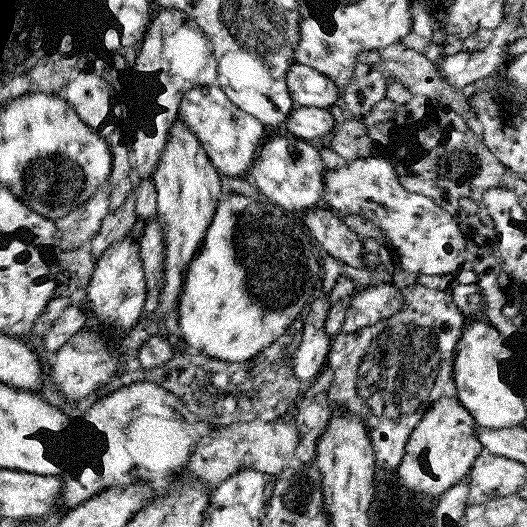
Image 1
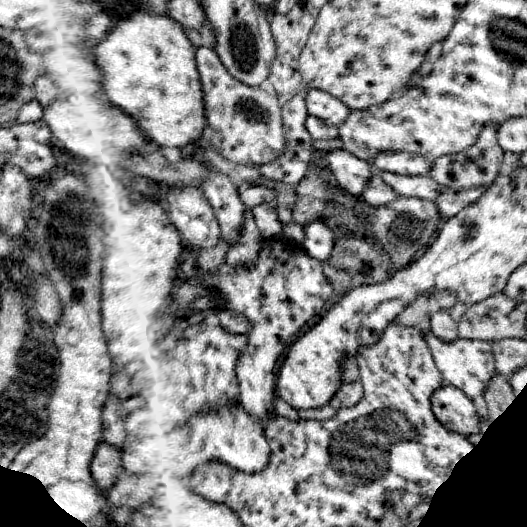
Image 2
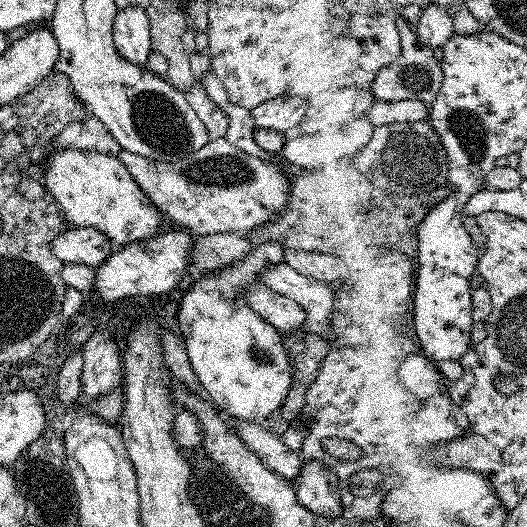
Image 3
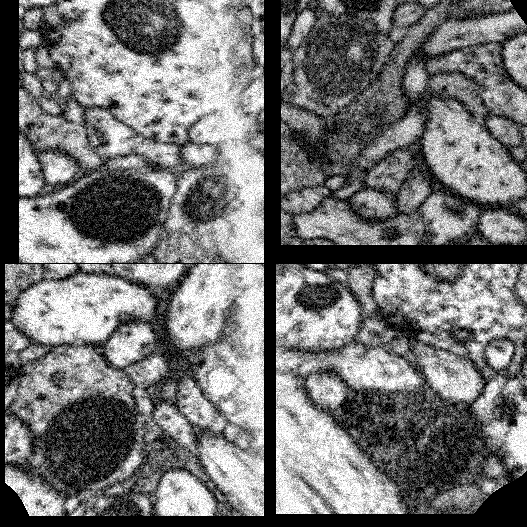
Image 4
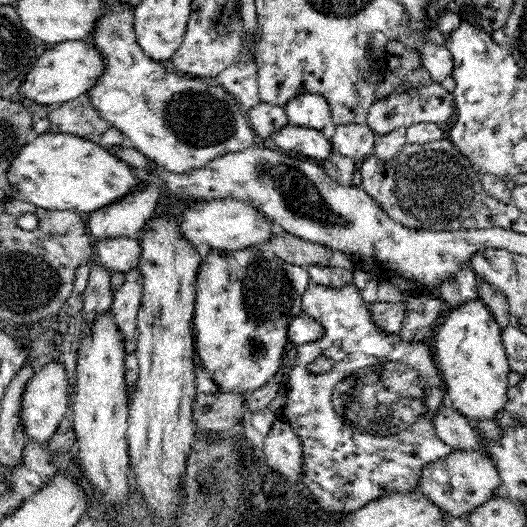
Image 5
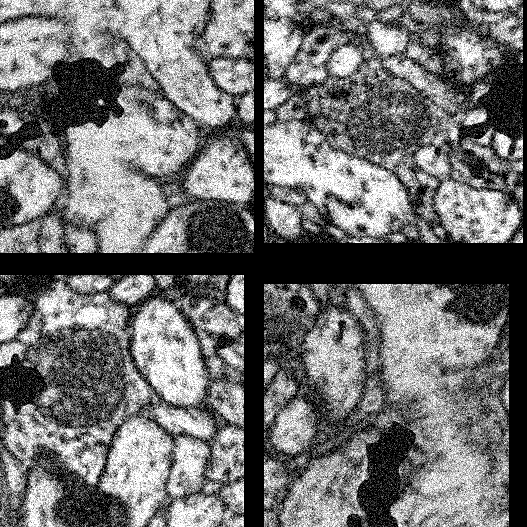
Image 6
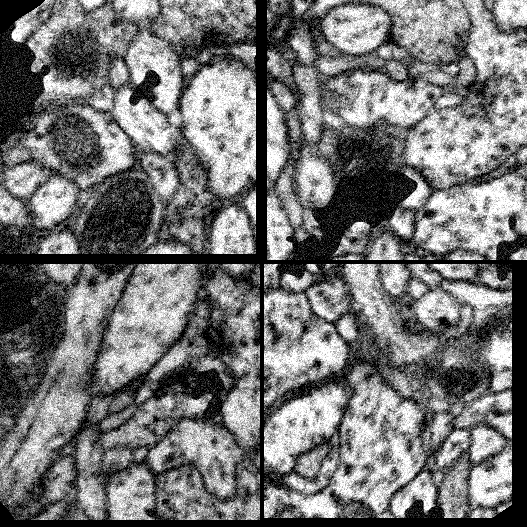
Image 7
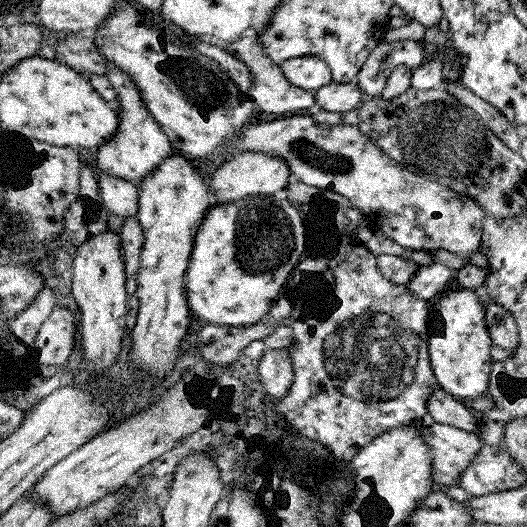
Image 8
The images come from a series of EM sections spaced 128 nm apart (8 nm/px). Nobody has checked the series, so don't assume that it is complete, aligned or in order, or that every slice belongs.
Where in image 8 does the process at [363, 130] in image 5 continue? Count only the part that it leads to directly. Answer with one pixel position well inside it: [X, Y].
[336, 97]

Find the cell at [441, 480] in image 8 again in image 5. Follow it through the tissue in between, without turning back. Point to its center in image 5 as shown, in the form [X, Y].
[462, 482]

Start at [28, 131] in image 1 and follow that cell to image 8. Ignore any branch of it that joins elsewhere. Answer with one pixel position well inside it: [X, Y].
[41, 99]

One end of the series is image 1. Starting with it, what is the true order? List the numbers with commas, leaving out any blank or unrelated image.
1, 6, 8, 5, 4, 3, 2, 7

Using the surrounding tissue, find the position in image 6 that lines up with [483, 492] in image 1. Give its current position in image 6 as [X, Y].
[191, 484]

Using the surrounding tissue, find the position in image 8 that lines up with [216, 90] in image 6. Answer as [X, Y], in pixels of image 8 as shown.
[291, 81]

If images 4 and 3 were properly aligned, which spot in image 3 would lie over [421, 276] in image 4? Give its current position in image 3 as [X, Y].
[359, 391]

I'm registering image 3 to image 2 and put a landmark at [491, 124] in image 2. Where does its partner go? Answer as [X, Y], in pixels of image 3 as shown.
[412, 27]

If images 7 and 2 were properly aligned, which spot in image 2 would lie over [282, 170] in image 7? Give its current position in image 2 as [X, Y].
[214, 119]

